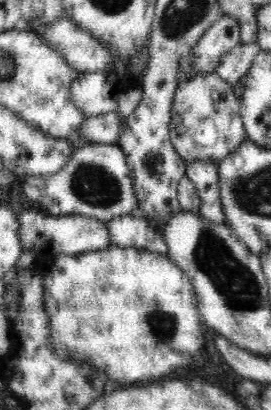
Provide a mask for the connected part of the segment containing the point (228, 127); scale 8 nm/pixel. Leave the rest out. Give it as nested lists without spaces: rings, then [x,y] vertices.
[[[216,72],[196,74],[180,84],[175,91],[171,115],[170,142],[185,164],[196,160],[212,160],[218,164],[248,139],[234,90]]]

